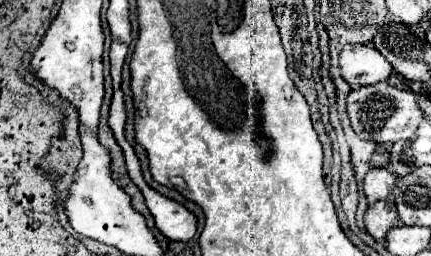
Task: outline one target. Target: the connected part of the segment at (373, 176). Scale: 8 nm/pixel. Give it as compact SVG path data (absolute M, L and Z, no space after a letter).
M371 168L371 172L367 172L367 176L363 178L363 192L369 202L383 200L391 196L395 182L397 180L389 168Z

